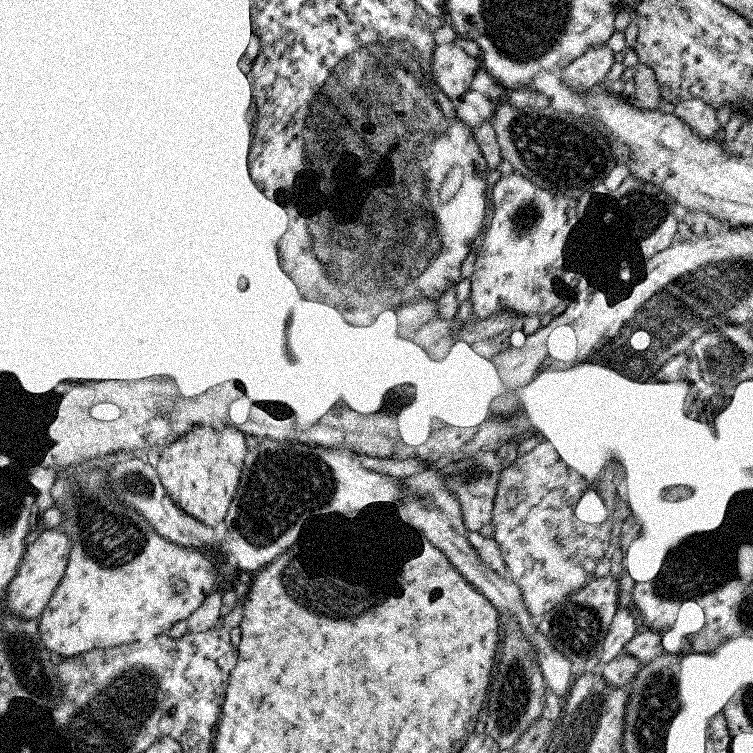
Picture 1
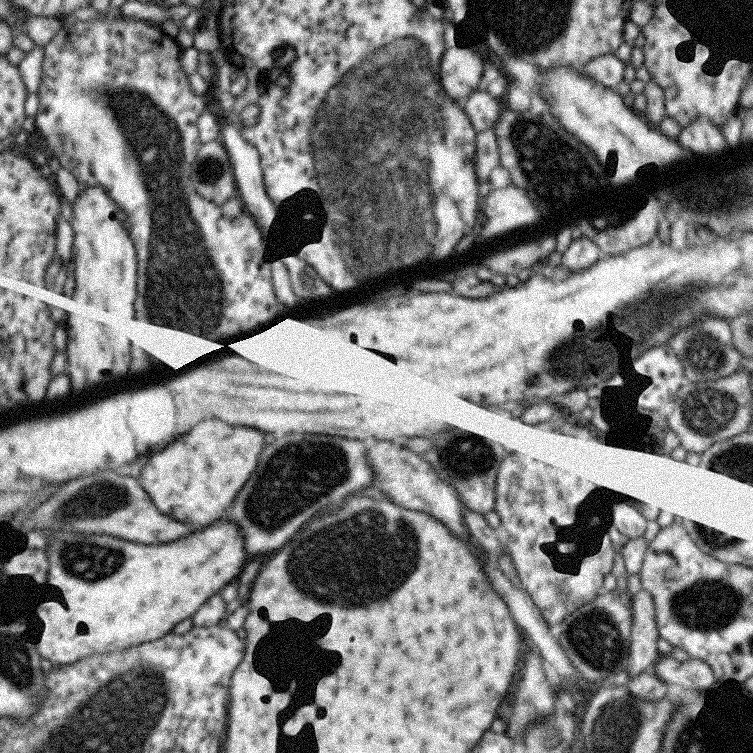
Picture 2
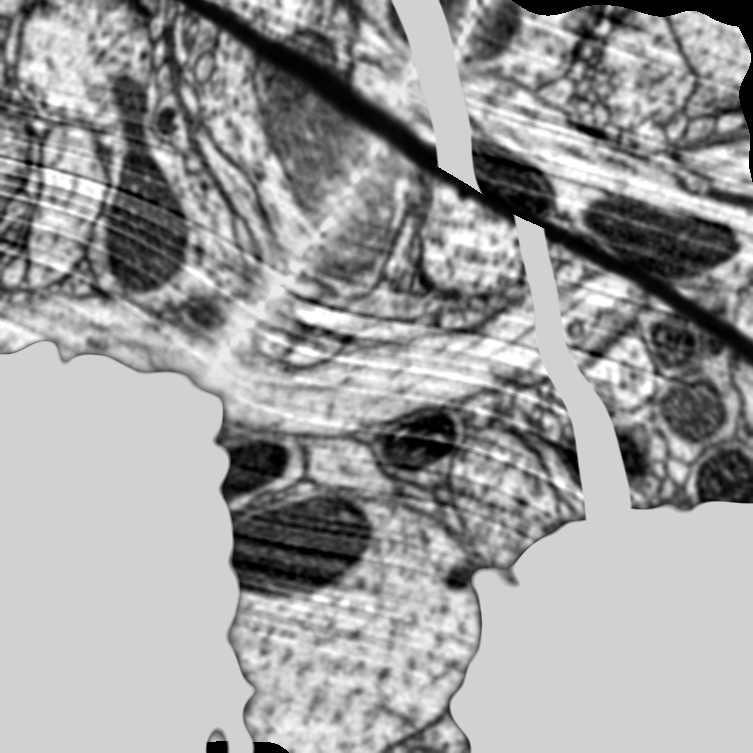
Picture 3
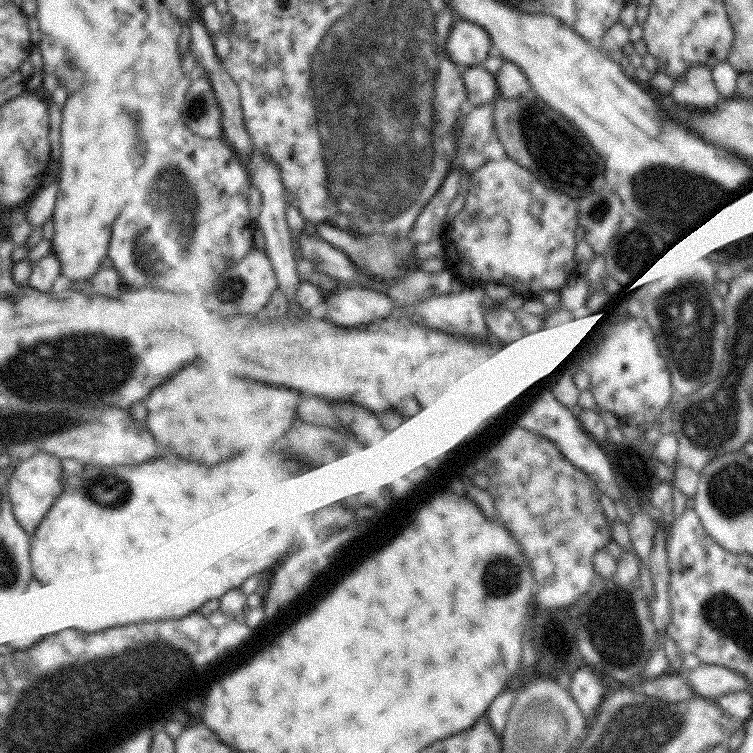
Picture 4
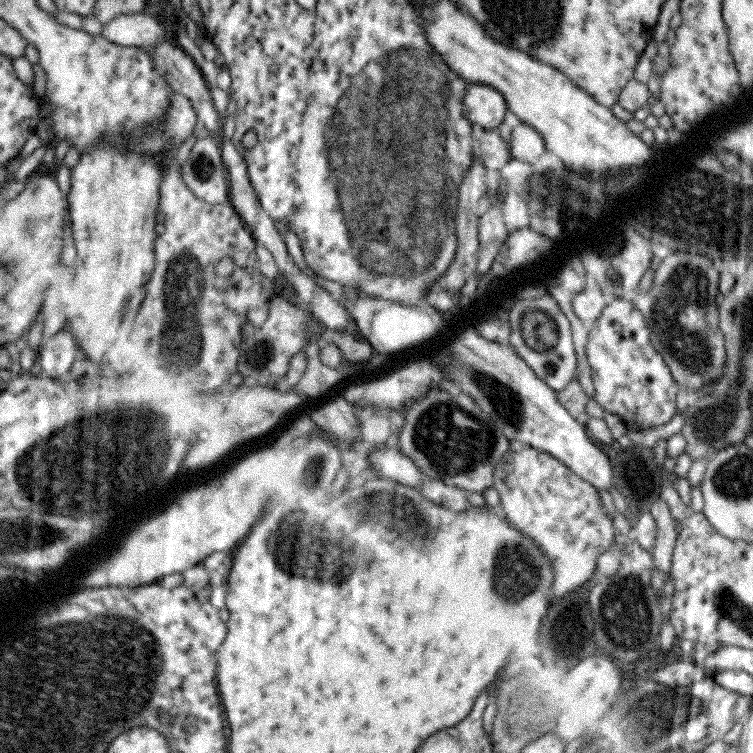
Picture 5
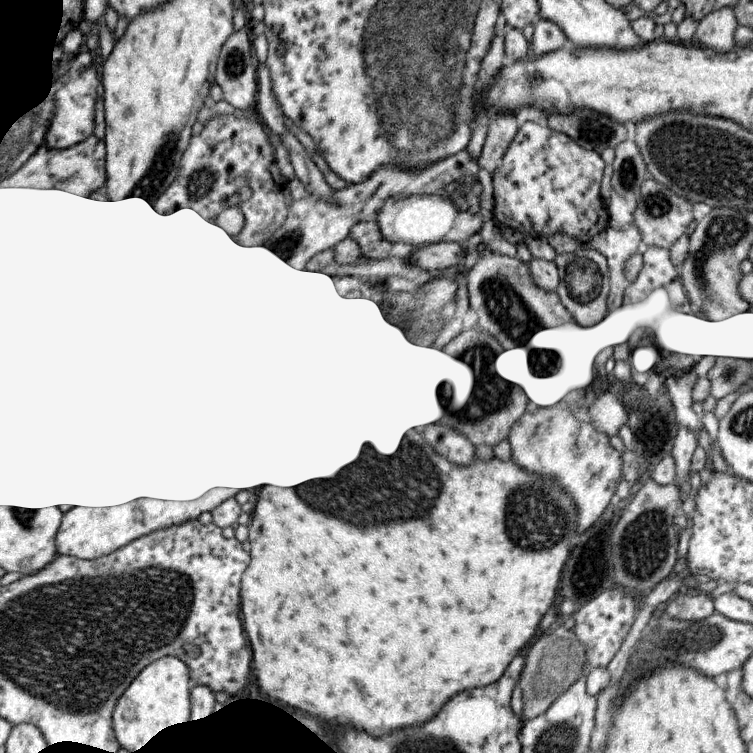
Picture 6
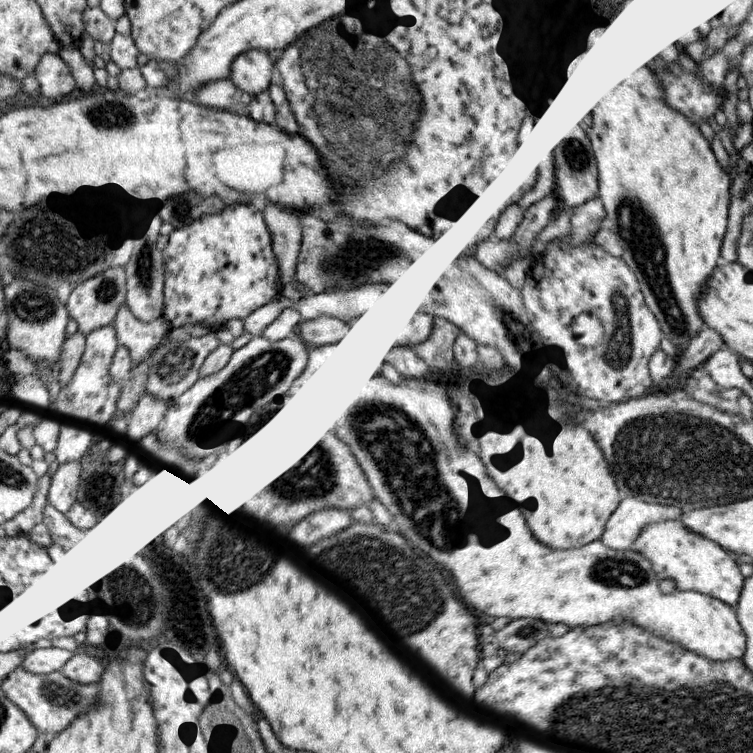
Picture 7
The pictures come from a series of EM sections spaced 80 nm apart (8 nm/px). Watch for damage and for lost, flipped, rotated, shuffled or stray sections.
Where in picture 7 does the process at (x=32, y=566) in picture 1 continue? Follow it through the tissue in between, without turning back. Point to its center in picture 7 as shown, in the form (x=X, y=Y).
(x=692, y=562)

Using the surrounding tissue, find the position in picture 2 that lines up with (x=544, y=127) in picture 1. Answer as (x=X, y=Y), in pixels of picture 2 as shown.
(x=548, y=135)

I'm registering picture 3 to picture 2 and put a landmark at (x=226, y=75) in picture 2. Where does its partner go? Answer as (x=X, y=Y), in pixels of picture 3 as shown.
(x=187, y=29)

